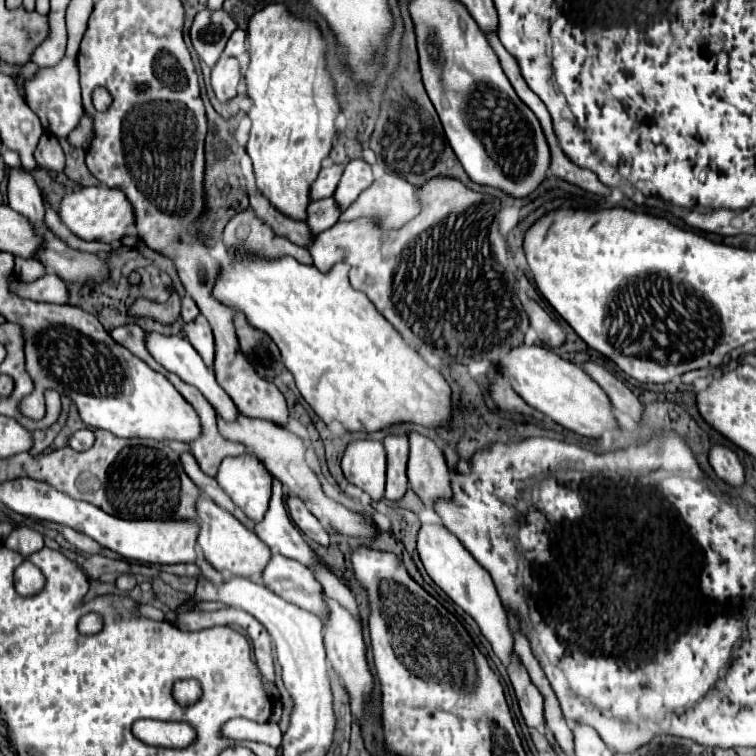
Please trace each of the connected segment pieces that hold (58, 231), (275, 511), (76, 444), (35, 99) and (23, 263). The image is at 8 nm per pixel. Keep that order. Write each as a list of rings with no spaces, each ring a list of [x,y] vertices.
[[[43,195],[43,201],[45,201],[45,223],[47,223],[47,227],[49,227],[55,235],[59,235],[63,241],[69,241],[73,247],[79,247],[81,251],[91,251],[91,245],[89,245],[87,241],[79,239],[77,235],[73,235],[71,231],[67,231],[67,229],[63,227],[63,223],[61,223],[59,215],[49,207],[49,203],[47,203],[47,197],[45,197],[45,195]]]
[[[273,481],[273,495],[271,495],[271,503],[269,503],[269,511],[265,513],[263,521],[255,525],[255,533],[257,537],[267,543],[271,547],[271,551],[277,551],[289,559],[297,559],[299,563],[313,567],[315,563],[325,565],[343,585],[347,585],[351,589],[351,583],[345,579],[343,571],[327,565],[305,541],[305,537],[301,535],[301,531],[295,527],[295,523],[289,519],[287,511],[285,511],[285,503],[283,503],[283,491],[281,491],[281,483]]]
[[[81,429],[69,439],[69,447],[75,451],[85,451],[95,443],[95,435],[91,429]]]
[[[64,56],[57,67],[41,69],[37,77],[27,83],[27,105],[31,107],[31,111],[35,111],[35,115],[39,115],[45,133],[67,137],[77,127],[83,113],[76,58]]]
[[[15,257],[15,267],[13,273],[17,279],[21,281],[35,281],[39,277],[43,277],[47,271],[47,267],[43,267],[41,263],[37,263],[37,259],[23,259],[23,257]]]

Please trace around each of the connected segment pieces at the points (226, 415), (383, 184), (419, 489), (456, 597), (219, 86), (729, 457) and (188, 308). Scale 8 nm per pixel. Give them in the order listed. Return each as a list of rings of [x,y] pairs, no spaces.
[[[145,331],[145,343],[147,343],[147,351],[171,373],[177,373],[185,383],[189,385],[195,385],[205,397],[207,401],[219,411],[219,415],[225,419],[225,421],[233,421],[235,415],[237,415],[237,409],[235,409],[235,403],[231,401],[231,397],[219,387],[217,379],[215,379],[215,373],[211,369],[207,369],[207,365],[203,363],[203,359],[197,355],[197,351],[191,347],[189,341],[183,341],[183,337],[179,335],[161,335],[157,331]]]
[[[383,175],[355,199],[347,211],[341,213],[341,221],[353,221],[365,215],[389,215],[389,229],[405,225],[419,213],[415,187],[397,175]]]
[[[413,433],[409,437],[411,453],[407,465],[409,485],[425,507],[433,509],[435,499],[451,499],[449,469],[439,445],[427,437]]]
[[[433,523],[421,525],[419,537],[417,537],[417,551],[419,551],[419,557],[421,557],[429,577],[463,611],[467,611],[477,621],[477,625],[481,627],[481,633],[493,645],[495,655],[507,665],[509,655],[513,653],[513,637],[511,637],[511,631],[507,627],[505,607],[497,595],[497,589],[493,585],[491,575],[473,559],[473,555],[461,545],[461,541],[455,535],[451,535],[451,531],[447,531],[443,525],[433,525]]]
[[[221,57],[211,71],[211,85],[221,101],[229,101],[237,95],[239,79],[241,79],[241,67],[235,57]]]
[[[713,445],[709,453],[709,463],[715,469],[717,477],[723,479],[731,487],[741,487],[745,483],[745,473],[743,465],[739,463],[737,455],[721,445]]]
[[[185,295],[183,297],[183,305],[181,305],[181,317],[183,317],[183,321],[191,321],[197,315],[199,315],[199,307],[195,305],[195,301],[189,295]]]

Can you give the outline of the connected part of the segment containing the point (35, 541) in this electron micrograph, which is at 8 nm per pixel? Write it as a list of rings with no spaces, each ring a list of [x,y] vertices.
[[[15,527],[11,531],[11,535],[5,539],[5,545],[21,555],[31,555],[39,549],[43,549],[43,535],[39,531],[35,531],[33,527]]]

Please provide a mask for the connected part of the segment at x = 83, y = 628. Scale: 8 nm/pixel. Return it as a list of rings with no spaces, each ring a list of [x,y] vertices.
[[[85,615],[79,623],[79,631],[81,633],[97,633],[101,631],[101,617],[99,615]]]

